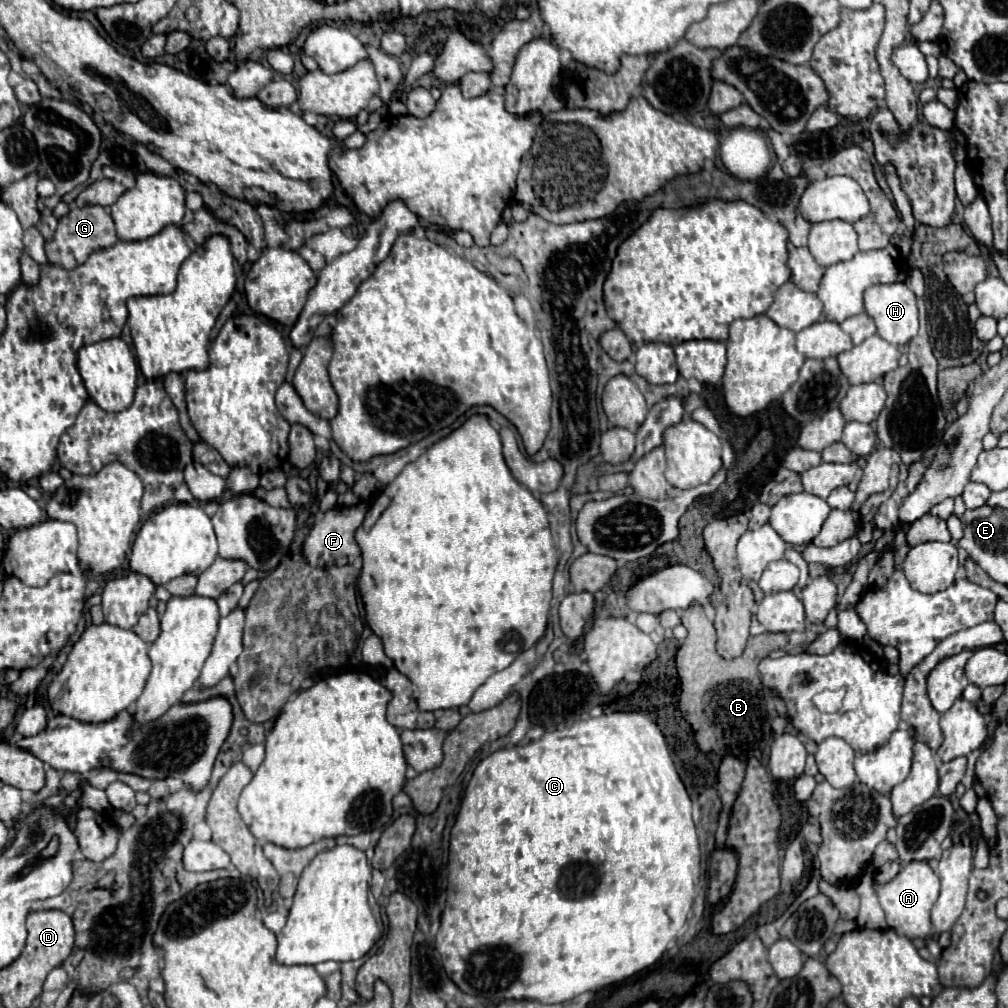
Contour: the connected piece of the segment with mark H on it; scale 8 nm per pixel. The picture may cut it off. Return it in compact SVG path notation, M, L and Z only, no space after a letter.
M892 282L892 284L874 284L864 292L864 308L868 316L876 324L878 336L888 340L894 346L908 344L916 332L918 332L918 308L916 308L916 296L914 292L902 284L902 282Z

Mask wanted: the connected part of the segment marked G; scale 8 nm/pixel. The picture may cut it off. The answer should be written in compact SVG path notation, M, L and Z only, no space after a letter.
M72 206L70 212L58 220L58 228L56 228L52 240L46 240L44 248L46 248L48 262L72 270L80 264L84 264L94 250L108 248L116 242L118 242L118 238L116 238L114 220L104 208L100 208L100 206L84 206L84 208Z

